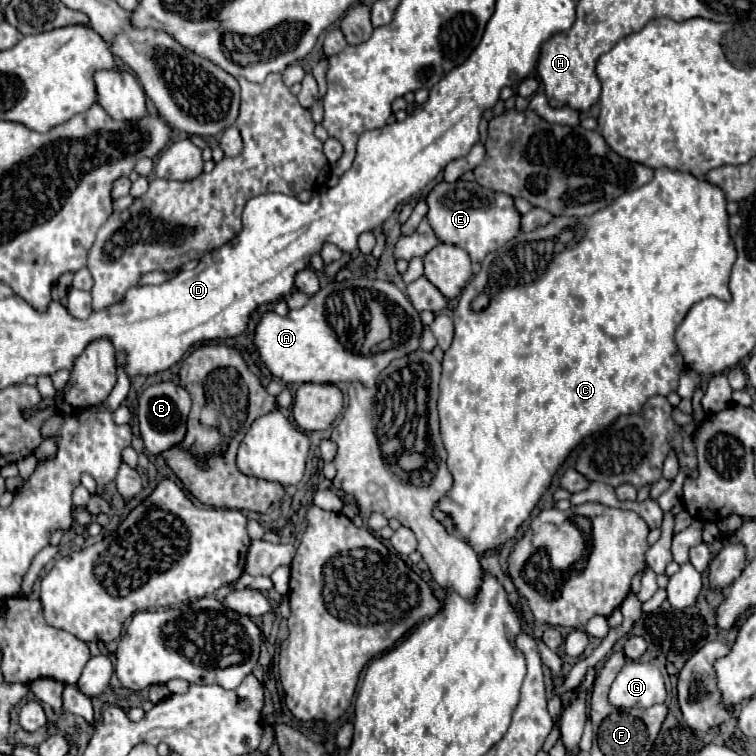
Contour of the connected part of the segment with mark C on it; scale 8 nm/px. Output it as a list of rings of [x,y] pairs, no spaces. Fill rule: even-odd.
[[[658,168],[652,182],[648,182],[646,186],[634,190],[634,192],[626,192],[622,194],[618,200],[614,200],[610,206],[606,206],[604,210],[598,210],[594,212],[592,216],[584,216],[584,218],[566,218],[566,216],[558,216],[554,218],[550,224],[534,230],[534,232],[524,232],[524,234],[518,234],[516,238],[512,238],[510,242],[506,242],[506,246],[490,252],[484,260],[482,260],[482,270],[466,284],[462,296],[460,296],[460,302],[454,310],[454,340],[450,344],[450,348],[444,352],[444,360],[442,360],[442,380],[440,380],[440,396],[438,396],[438,418],[440,418],[440,432],[442,432],[442,442],[444,442],[444,448],[446,448],[446,464],[448,464],[448,470],[454,478],[454,484],[450,488],[450,492],[438,500],[438,508],[442,512],[446,512],[456,528],[456,532],[466,540],[466,544],[470,544],[470,548],[474,548],[474,552],[480,556],[480,554],[496,554],[498,556],[498,548],[516,536],[518,528],[528,520],[530,512],[536,508],[538,500],[544,496],[544,492],[550,488],[552,484],[552,478],[554,474],[558,472],[558,468],[564,464],[564,460],[568,458],[568,454],[588,436],[588,434],[594,434],[598,430],[602,430],[604,426],[608,426],[610,422],[614,422],[618,416],[622,414],[638,414],[644,406],[644,402],[648,400],[648,396],[668,396],[670,392],[674,392],[678,388],[678,380],[680,380],[680,374],[686,370],[686,364],[682,360],[682,354],[678,352],[676,348],[676,342],[674,342],[674,332],[676,328],[680,326],[680,322],[684,320],[686,312],[690,310],[692,304],[708,298],[708,296],[716,296],[720,300],[730,300],[730,292],[728,292],[728,278],[730,278],[730,270],[732,270],[732,264],[736,260],[736,250],[734,250],[734,244],[732,244],[732,238],[728,234],[728,212],[726,212],[726,198],[724,198],[724,192],[712,184],[708,184],[706,180],[698,180],[694,178],[692,174],[688,172],[678,172],[678,170],[668,170],[668,168]]]

